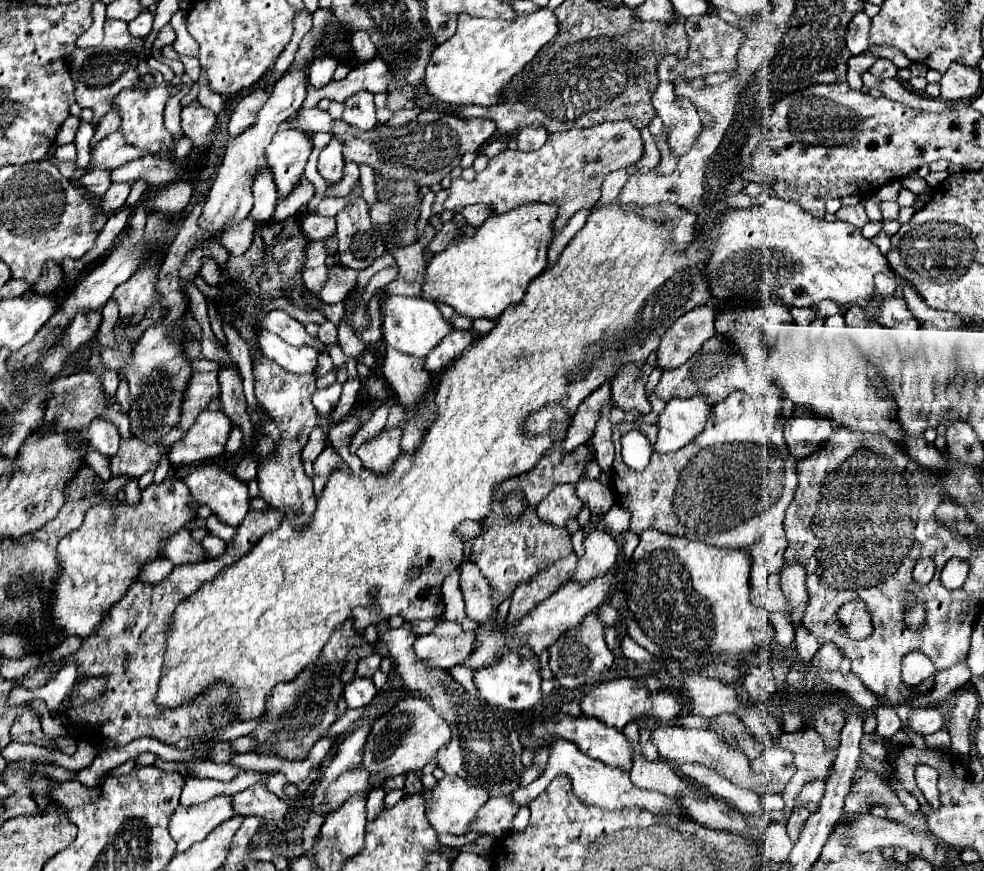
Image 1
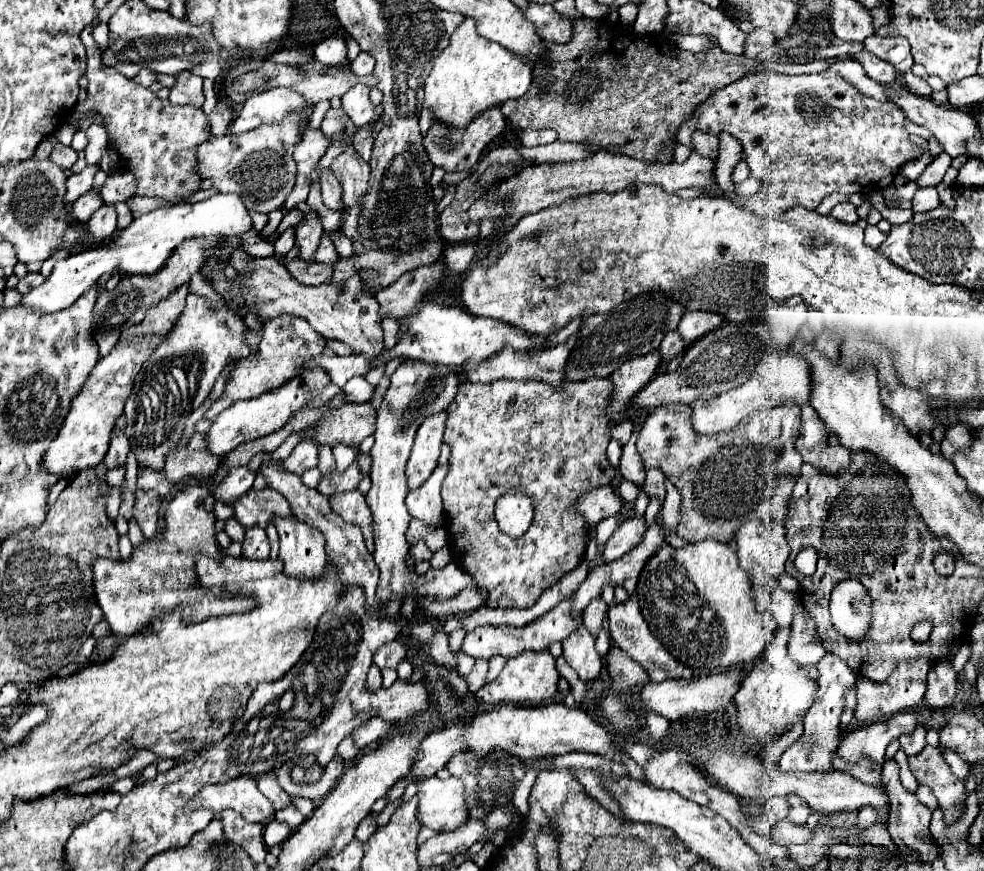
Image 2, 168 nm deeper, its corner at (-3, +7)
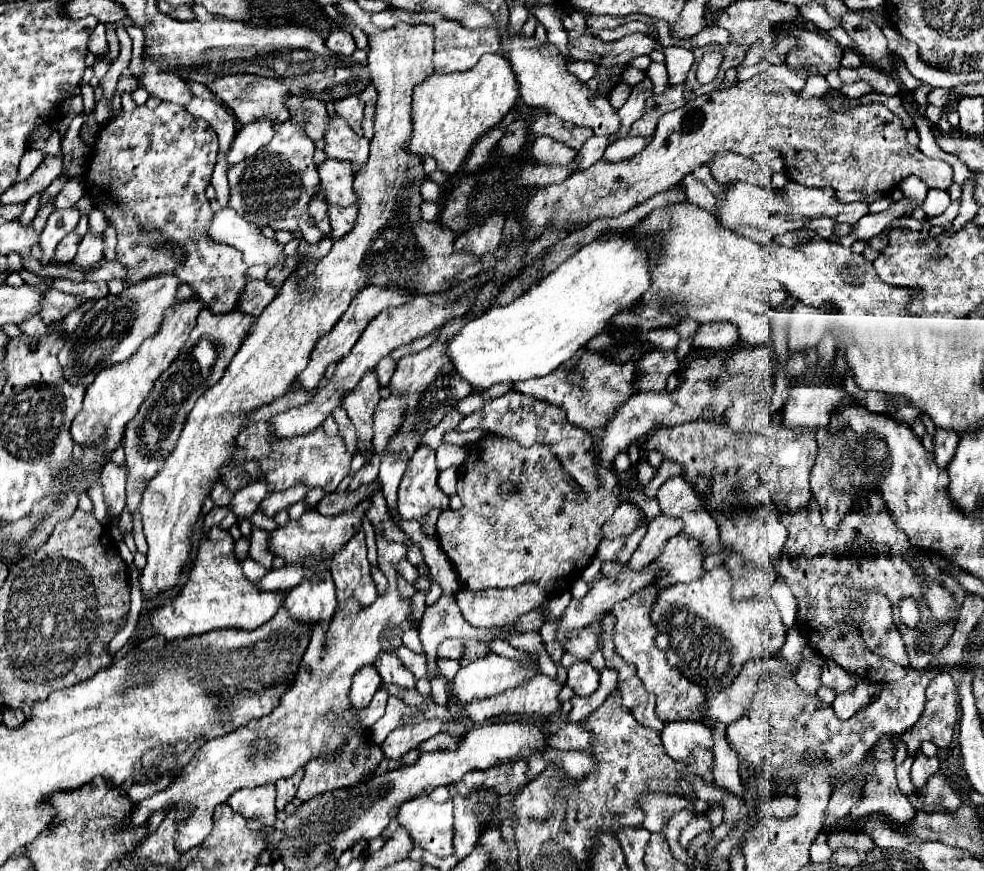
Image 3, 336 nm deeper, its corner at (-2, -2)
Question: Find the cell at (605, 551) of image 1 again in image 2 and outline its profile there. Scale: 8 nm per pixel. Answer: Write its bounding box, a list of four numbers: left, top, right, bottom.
[602,518,646,562]

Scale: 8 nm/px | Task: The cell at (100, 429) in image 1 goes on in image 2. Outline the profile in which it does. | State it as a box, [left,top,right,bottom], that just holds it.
[104,430,130,468]

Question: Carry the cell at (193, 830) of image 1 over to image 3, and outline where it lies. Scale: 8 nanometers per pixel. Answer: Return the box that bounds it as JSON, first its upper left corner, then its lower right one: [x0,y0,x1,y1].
[229,785,275,825]

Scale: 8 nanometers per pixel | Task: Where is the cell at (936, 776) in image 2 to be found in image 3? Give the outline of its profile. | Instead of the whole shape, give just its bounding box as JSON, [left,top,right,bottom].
[911,751,939,791]

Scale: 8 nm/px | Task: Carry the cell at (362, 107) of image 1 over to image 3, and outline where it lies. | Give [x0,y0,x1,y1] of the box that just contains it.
[335,95,365,135]

